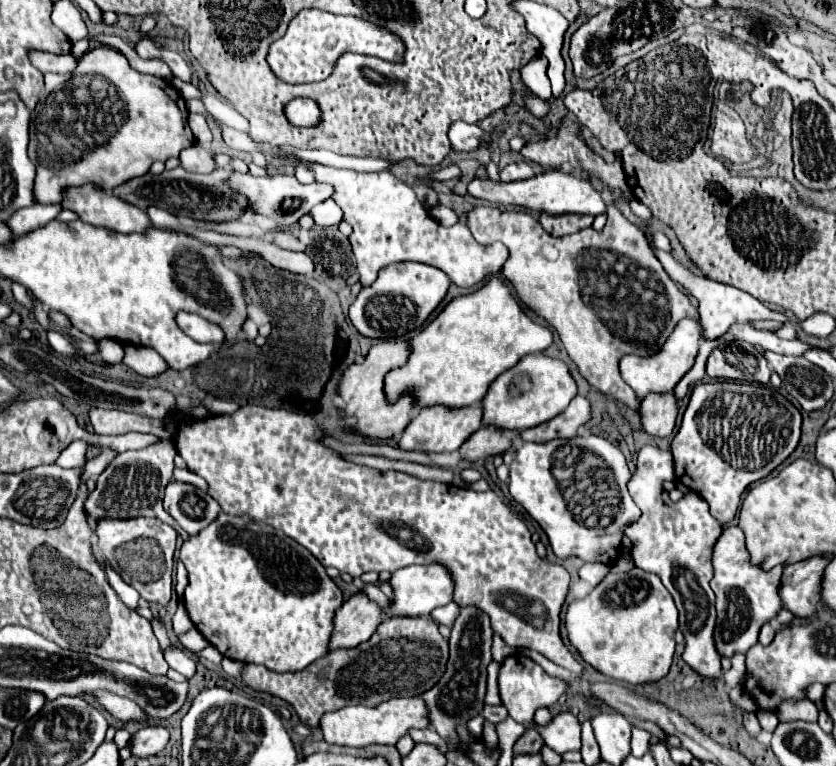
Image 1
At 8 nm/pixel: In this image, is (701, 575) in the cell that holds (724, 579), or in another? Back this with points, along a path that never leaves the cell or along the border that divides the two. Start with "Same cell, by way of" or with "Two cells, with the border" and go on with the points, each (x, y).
Two cells, with the border (722, 657), (717, 650), (714, 639), (717, 621), (716, 596), (710, 583), (714, 576), (712, 547), (715, 547), (716, 541), (721, 537), (724, 525)

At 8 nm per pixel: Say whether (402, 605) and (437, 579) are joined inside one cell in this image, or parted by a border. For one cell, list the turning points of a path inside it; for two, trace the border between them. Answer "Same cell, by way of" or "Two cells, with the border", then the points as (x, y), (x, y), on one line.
Same cell, by way of (417, 594), (428, 580)

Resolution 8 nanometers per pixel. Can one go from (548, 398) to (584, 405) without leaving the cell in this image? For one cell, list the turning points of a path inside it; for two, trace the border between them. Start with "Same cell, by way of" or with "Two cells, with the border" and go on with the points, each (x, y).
Two cells, with the border (521, 431), (527, 431), (527, 428), (534, 428), (558, 416), (563, 410), (567, 409), (570, 401), (578, 395)

